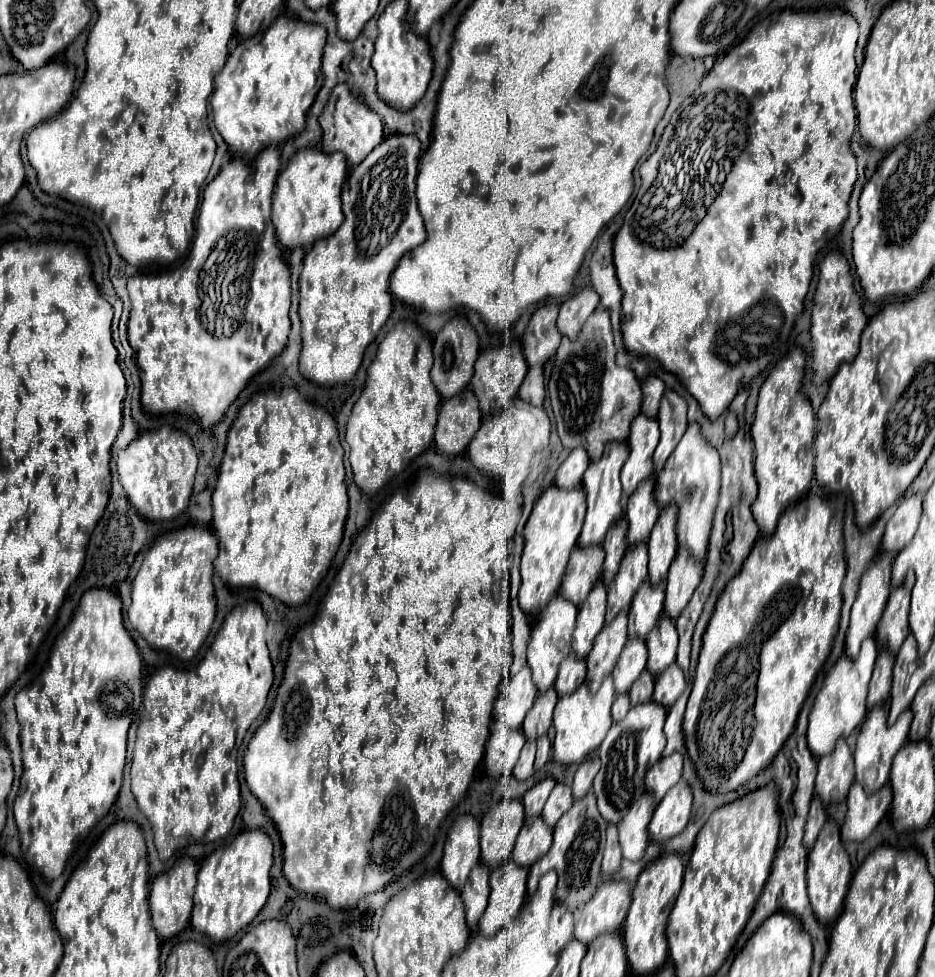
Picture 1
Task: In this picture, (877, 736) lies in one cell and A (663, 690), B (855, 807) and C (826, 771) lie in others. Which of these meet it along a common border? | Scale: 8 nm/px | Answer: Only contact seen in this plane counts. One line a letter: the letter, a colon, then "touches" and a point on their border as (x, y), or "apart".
A: apart
B: touches (865, 790)
C: touches (854, 766)

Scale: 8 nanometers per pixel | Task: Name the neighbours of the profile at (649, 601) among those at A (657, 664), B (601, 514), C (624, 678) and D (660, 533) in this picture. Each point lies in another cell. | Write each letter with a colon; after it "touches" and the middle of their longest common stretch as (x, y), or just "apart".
A: touches (652, 627)
B: apart
C: touches (636, 638)
D: touches (655, 584)

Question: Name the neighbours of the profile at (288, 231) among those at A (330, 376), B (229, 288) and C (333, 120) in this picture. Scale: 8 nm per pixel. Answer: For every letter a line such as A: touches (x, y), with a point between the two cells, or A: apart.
A: touches (342, 213)
B: touches (270, 211)
C: touches (336, 151)

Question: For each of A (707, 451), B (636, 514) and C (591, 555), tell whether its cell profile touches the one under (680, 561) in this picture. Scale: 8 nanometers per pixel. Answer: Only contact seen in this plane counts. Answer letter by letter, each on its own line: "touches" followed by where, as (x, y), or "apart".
A: touches (690, 554)
B: apart
C: apart

